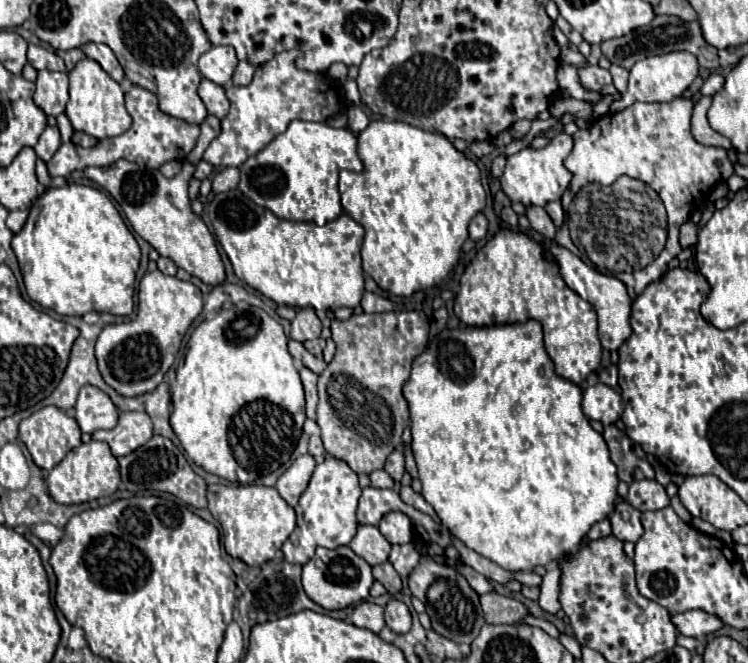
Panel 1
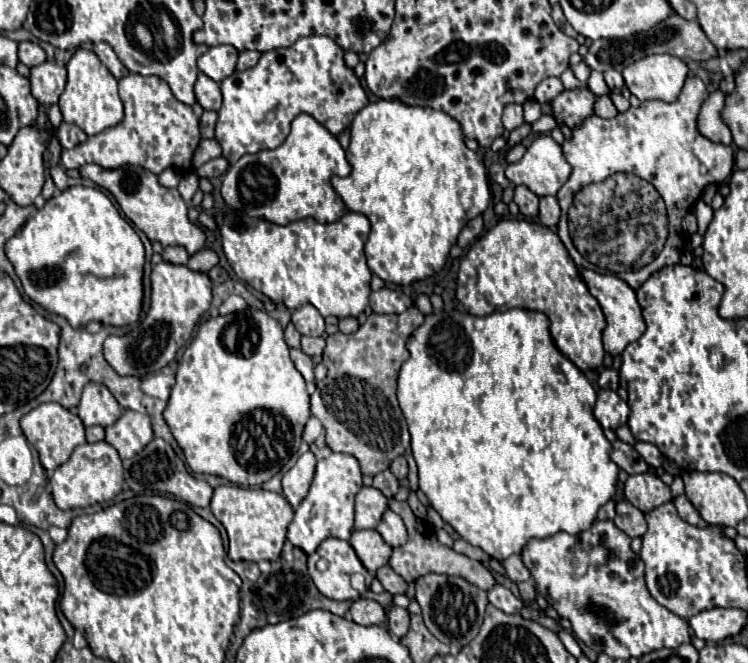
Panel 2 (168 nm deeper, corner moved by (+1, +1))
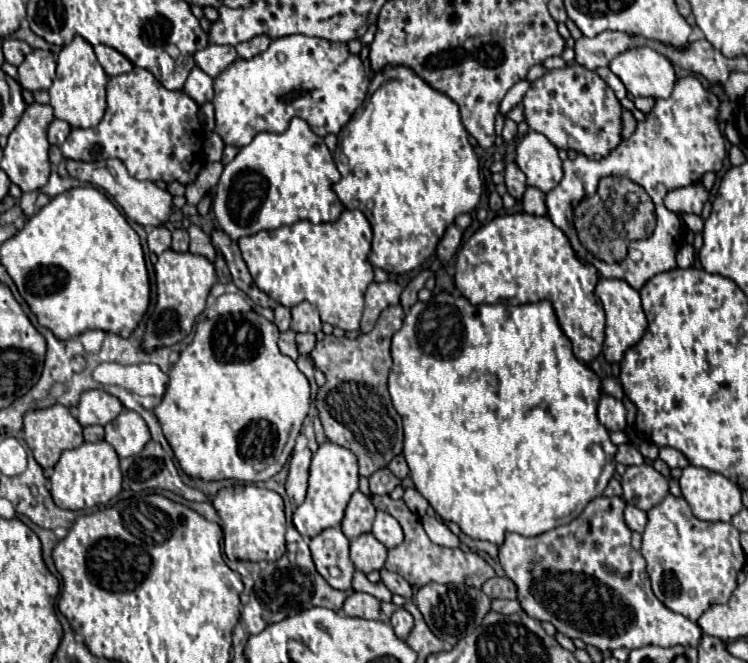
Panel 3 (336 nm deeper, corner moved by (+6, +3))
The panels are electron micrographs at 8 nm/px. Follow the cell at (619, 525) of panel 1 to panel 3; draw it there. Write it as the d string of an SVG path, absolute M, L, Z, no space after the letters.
M628 504L624 516L626 516L626 524L630 526L630 530L634 530L634 532L644 532L644 526L646 526L646 522L648 522L644 510Z

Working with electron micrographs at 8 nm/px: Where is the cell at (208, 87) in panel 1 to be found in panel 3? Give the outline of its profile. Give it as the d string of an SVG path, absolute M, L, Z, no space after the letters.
M194 66L188 74L188 80L184 84L184 92L196 102L196 104L204 104L208 100L214 98L214 80L202 72L198 66Z

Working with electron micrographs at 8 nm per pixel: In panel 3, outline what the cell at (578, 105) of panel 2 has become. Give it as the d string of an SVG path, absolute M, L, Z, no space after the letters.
M566 64L564 68L550 70L542 78L534 80L520 104L530 130L544 134L558 150L576 150L588 158L604 158L604 154L610 154L622 142L622 106L614 90L594 70L580 64Z

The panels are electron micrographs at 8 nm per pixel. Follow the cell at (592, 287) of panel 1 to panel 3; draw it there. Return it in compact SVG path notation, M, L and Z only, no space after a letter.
M600 278L598 286L596 286L596 294L604 304L606 310L606 342L604 342L604 356L606 360L612 362L620 362L624 358L624 352L628 348L632 348L646 332L648 328L648 320L644 316L642 304L640 304L640 294L638 290L634 290L628 282L624 280L606 280Z

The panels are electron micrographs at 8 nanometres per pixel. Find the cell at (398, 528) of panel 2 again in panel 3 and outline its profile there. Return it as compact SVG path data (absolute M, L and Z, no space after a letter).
M378 512L374 526L372 526L372 534L386 546L386 548L396 548L404 536L402 536L402 528L400 524L386 512Z

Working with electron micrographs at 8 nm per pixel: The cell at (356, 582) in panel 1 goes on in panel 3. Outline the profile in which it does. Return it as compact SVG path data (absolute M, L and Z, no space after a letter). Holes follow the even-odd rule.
M328 528L316 538L310 540L310 550L318 572L326 578L326 582L336 590L350 590L352 588L352 572L354 564L350 560L348 538L340 528ZM338 566L340 576L332 578L328 568Z

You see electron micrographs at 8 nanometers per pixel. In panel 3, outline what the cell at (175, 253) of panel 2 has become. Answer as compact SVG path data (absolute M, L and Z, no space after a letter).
M178 228L172 232L172 250L176 250L176 252L188 250L188 232L184 228Z

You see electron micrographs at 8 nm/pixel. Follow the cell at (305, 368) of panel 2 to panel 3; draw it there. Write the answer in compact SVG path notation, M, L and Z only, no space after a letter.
M286 330L286 332L280 332L280 352L290 356L292 360L298 358L298 350L296 350L296 332L294 330Z

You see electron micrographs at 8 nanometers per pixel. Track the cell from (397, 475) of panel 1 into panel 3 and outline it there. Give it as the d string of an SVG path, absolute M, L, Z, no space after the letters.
M400 454L400 456L396 456L390 464L388 464L388 470L396 476L396 478L406 478L408 476L408 464L406 464L406 460L404 460L404 456Z

